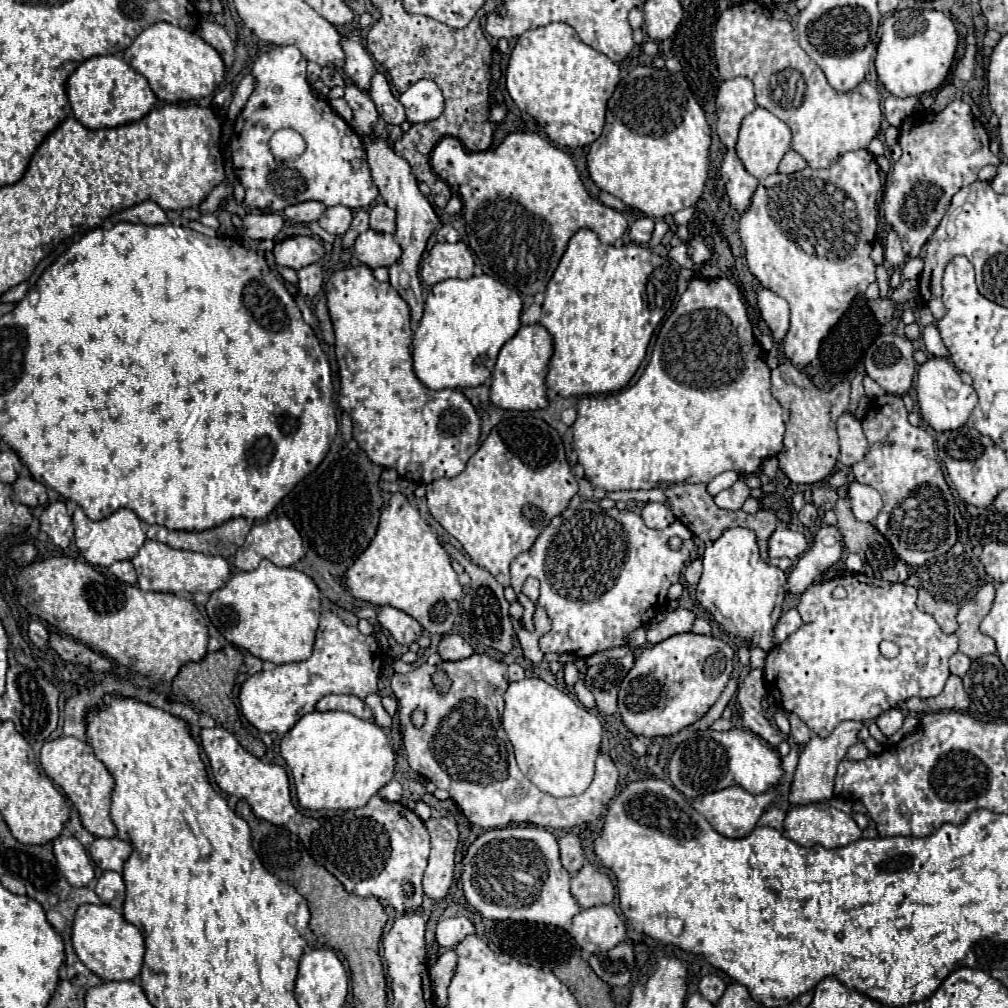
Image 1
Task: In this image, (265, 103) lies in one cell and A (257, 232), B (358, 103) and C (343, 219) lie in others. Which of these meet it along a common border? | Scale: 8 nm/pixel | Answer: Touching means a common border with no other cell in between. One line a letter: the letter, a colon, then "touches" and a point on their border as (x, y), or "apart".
A: touches (265, 212)
B: touches (354, 130)
C: touches (342, 205)

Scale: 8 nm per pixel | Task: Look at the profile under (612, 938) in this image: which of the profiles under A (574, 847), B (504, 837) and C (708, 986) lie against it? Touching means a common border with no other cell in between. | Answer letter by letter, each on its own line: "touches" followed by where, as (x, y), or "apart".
A: apart
B: touches (573, 918)
C: apart

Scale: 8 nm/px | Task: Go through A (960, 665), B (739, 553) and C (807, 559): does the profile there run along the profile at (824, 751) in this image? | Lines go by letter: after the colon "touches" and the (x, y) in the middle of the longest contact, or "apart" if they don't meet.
A: apart
B: apart
C: apart

